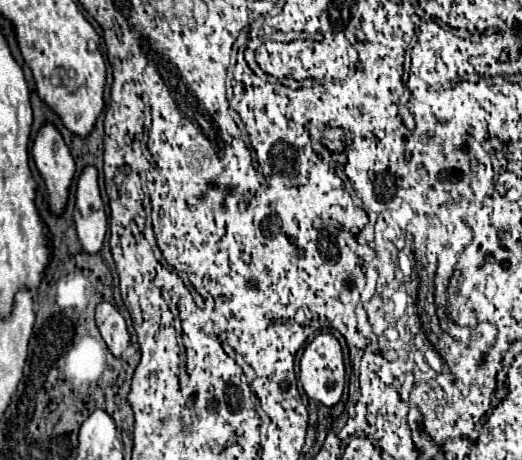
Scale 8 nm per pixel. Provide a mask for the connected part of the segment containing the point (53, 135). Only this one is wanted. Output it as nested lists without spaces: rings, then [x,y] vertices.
[[[44,125],[32,145],[32,157],[36,169],[40,171],[46,191],[48,191],[48,209],[52,215],[62,215],[68,201],[68,189],[72,185],[76,165],[66,147],[62,135],[54,125]]]

